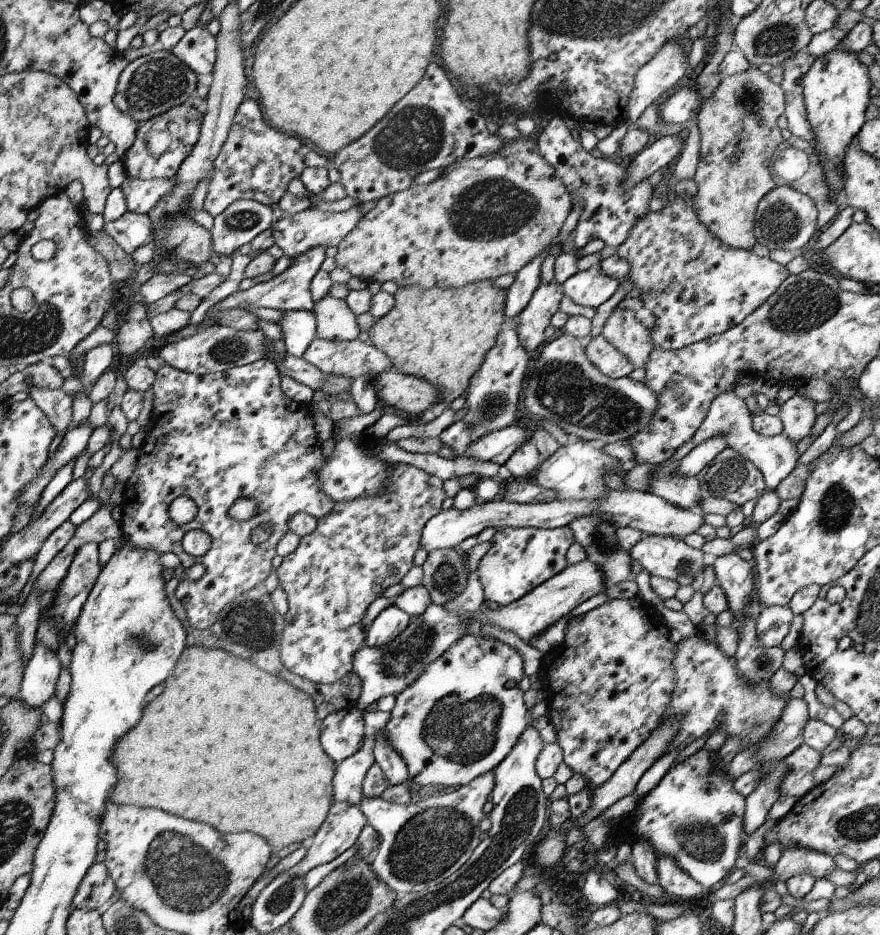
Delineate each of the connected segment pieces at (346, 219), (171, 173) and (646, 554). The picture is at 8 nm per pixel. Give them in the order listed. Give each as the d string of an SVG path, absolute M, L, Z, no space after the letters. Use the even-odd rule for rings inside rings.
M360 203L345 212L329 212L318 209L306 209L296 214L284 213L276 222L271 224L272 238L283 254L287 257L295 257L310 248L318 245L337 247L340 241L348 236L349 232L359 223L363 217L358 212Z
M186 102L140 124L133 145L125 155L119 158L127 176L131 179L142 179L144 181L174 177L179 172L180 165L190 156L192 149L195 148L195 144L201 136L203 115L196 107ZM156 132L160 132L160 134L156 134ZM150 134L156 134L158 138L166 138L168 140L168 148L160 156L154 155L148 150L146 138Z
M644 535L630 550L631 558L639 562L651 575L662 576L678 582L679 585L692 585L694 578L704 570L711 560L702 549L695 549L672 535Z

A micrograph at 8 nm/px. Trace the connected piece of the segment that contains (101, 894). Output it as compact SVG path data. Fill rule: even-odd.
M103 862L96 863L88 870L88 874L83 878L75 894L74 909L93 911L100 908L112 898L116 889L114 881L109 877L106 865Z

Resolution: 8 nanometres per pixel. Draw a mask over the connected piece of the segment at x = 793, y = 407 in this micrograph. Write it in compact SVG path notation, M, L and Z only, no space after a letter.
M800 395L789 398L782 404L777 414L783 422L781 434L791 438L796 444L806 438L817 419L815 404L813 400Z

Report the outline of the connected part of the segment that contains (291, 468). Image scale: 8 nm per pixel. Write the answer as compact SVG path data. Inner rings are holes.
M266 358L202 376L170 365L156 372L152 386L152 426L144 431L143 441L137 449L137 468L124 483L120 504L121 529L123 536L135 547L144 546L161 555L174 552L185 567L195 563L205 566L200 580L182 581L175 591L176 598L186 608L191 626L200 630L214 625L232 600L255 588L274 571L278 562L276 545L289 531L288 519L297 512L307 512L318 520L327 517L335 506L335 502L321 489L319 470L324 466L325 457L308 404L294 401L284 394L280 389L281 376L277 366ZM182 495L194 500L198 513L191 522L178 526L170 520L168 506ZM240 497L257 502L258 514L250 520L238 522L232 518L232 506ZM268 522L271 523L270 536L264 542L255 543L250 538L251 525ZM194 529L204 530L212 539L210 550L203 557L188 556L183 550L184 534Z

